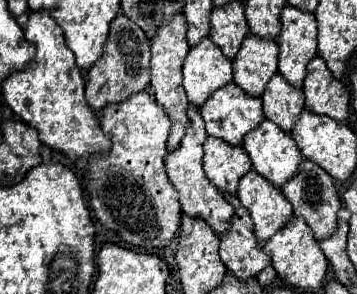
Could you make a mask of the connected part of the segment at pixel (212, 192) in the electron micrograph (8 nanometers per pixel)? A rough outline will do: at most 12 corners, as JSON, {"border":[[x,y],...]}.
{"border":[[199,108],[179,148],[167,152],[183,214],[223,234],[233,208],[203,172]]}

